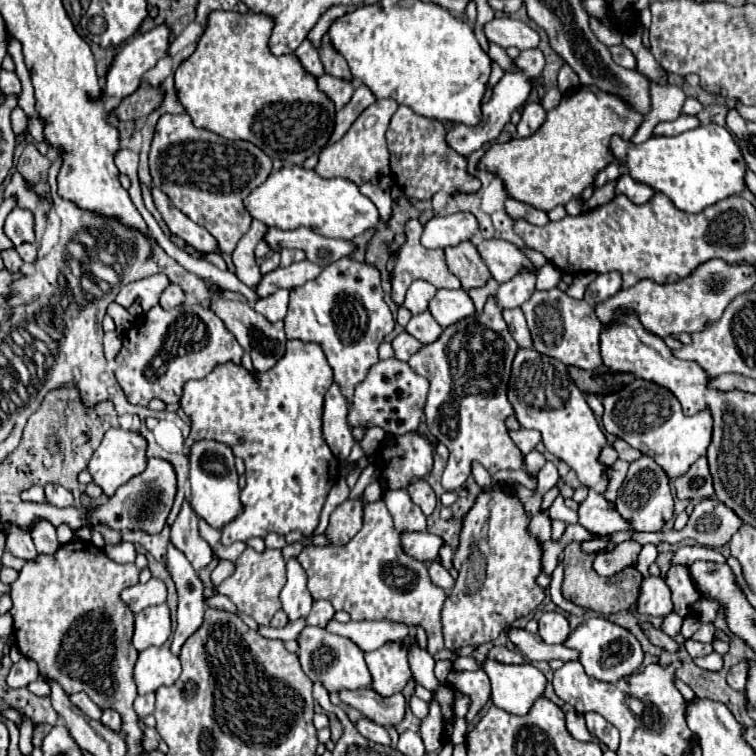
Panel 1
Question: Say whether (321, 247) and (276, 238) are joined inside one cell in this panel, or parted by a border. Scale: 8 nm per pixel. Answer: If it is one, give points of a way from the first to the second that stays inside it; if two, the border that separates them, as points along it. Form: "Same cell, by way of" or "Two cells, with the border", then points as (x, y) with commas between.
Same cell, by way of (299, 237)

